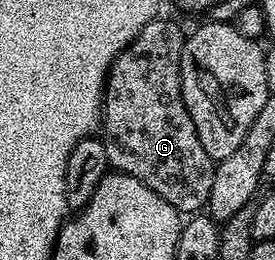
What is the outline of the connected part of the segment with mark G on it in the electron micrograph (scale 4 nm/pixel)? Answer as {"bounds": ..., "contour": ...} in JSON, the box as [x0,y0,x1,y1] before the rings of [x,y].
{"bounds":[102,16,216,216],"contour":[[[157,16],[147,22],[135,40],[113,60],[108,69],[108,79],[104,81],[102,141],[109,167],[113,171],[134,176],[134,180],[142,180],[146,188],[158,192],[158,196],[179,210],[181,215],[192,216],[207,207],[216,171],[214,159],[208,155],[206,148],[202,148],[194,120],[190,120],[190,112],[186,112],[186,104],[182,100],[180,57],[185,37],[185,31],[180,31],[178,23]]]}

